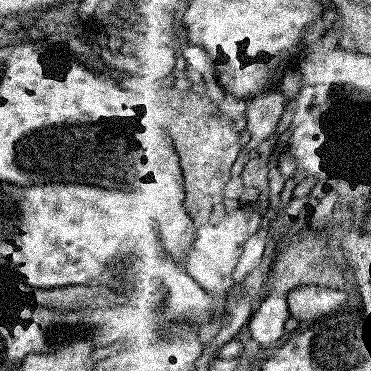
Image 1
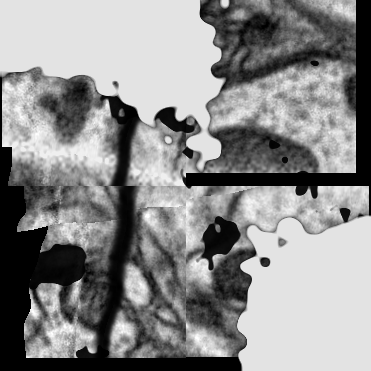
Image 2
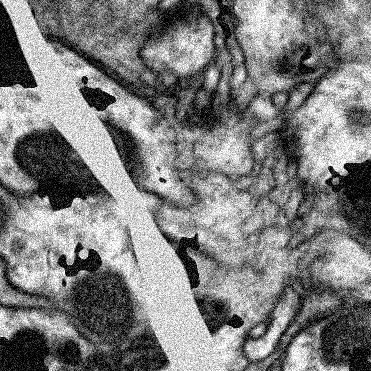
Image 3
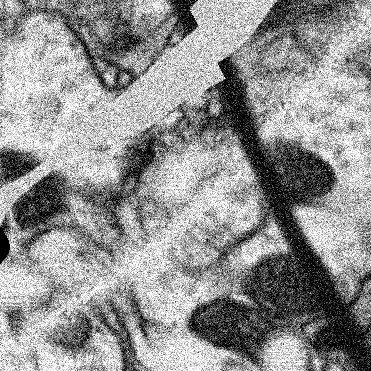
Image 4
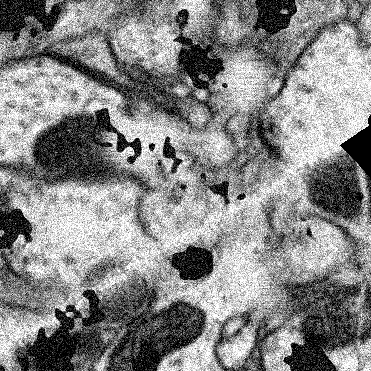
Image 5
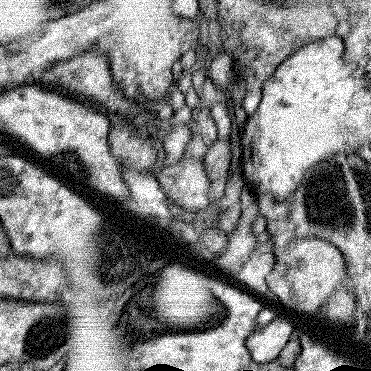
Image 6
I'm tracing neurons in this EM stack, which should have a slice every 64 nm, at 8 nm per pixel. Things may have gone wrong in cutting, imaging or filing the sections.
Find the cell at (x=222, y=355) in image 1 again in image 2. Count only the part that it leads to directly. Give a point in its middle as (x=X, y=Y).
(x=166, y=313)

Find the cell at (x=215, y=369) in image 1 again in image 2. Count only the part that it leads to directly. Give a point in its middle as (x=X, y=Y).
(x=170, y=334)

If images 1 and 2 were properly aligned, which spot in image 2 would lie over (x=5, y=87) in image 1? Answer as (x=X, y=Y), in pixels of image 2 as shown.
(x=340, y=105)

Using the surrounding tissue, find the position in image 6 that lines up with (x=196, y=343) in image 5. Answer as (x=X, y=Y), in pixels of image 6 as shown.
(x=218, y=334)

